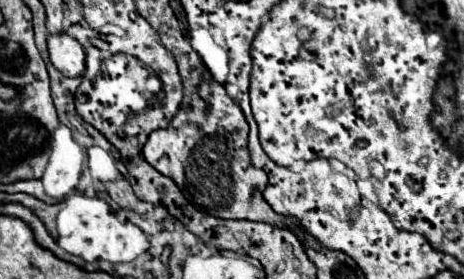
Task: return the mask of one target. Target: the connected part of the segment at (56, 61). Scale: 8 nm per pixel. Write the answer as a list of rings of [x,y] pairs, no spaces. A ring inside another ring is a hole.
[[[59,33],[59,35],[47,35],[47,47],[49,47],[49,57],[51,63],[69,77],[75,75],[83,75],[85,71],[85,55],[81,45],[69,37],[67,33]]]

